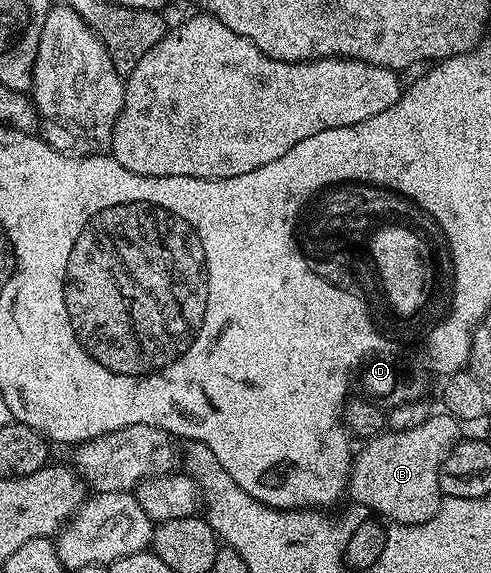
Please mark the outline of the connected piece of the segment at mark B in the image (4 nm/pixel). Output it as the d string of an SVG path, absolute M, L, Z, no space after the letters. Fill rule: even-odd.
M430 415L423 425L415 425L415 429L403 431L386 430L374 439L368 440L365 447L356 452L353 461L353 471L349 475L348 498L370 507L382 520L390 524L398 523L426 523L435 517L441 508L443 496L441 493L441 466L447 456L452 453L453 447L462 438L462 424L452 415Z

